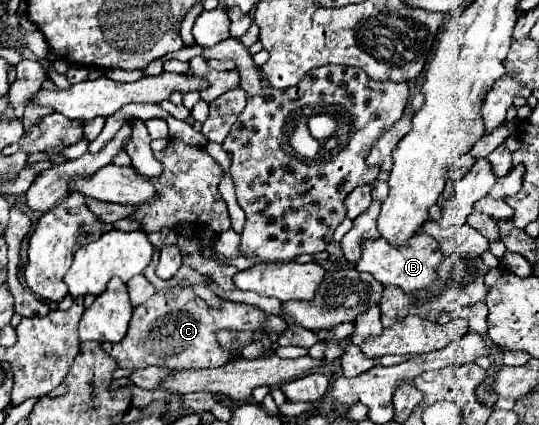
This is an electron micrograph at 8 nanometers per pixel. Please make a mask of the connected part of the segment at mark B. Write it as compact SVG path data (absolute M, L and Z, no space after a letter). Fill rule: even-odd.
M426 233L412 235L406 241L406 247L400 247L400 249L386 243L386 239L378 237L378 239L370 239L370 241L366 239L366 243L362 243L362 257L356 263L356 269L374 275L374 279L380 281L382 285L398 285L406 293L412 293L416 289L424 289L434 283L436 267L442 263L442 259L444 259L444 255L438 247L438 241Z

